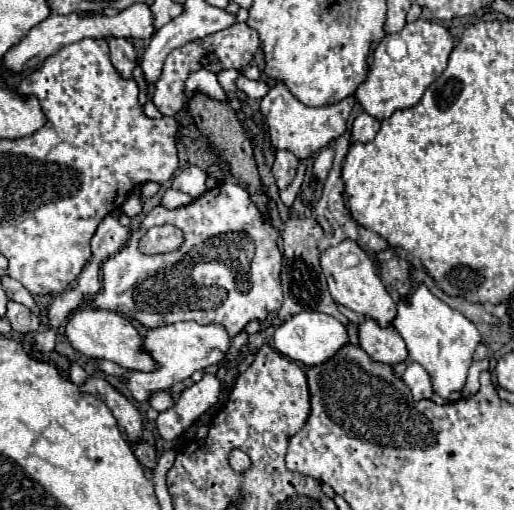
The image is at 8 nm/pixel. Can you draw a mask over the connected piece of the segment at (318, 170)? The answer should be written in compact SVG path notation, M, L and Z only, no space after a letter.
M325 147L325 149L317 155L317 159L315 159L315 163L313 163L313 175L315 175L317 179L325 181L327 173L329 173L329 169L331 169L331 163L333 163L333 149L331 149L331 147Z

